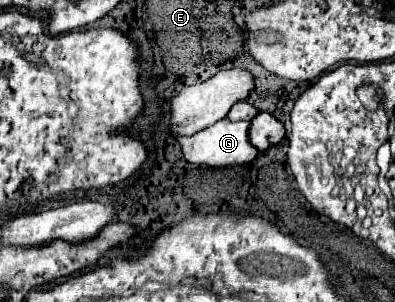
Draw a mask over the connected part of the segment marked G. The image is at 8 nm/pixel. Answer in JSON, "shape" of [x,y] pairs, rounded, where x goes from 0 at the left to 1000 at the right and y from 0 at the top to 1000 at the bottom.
{"shape":[[[559,391],[554,404],[504,430],[489,450],[458,450],[453,464],[463,523],[478,543],[499,550],[529,550],[529,556],[570,556],[570,550],[600,550],[625,543],[651,517],[651,490],[630,470],[630,404],[585,404],[580,391]]]}

